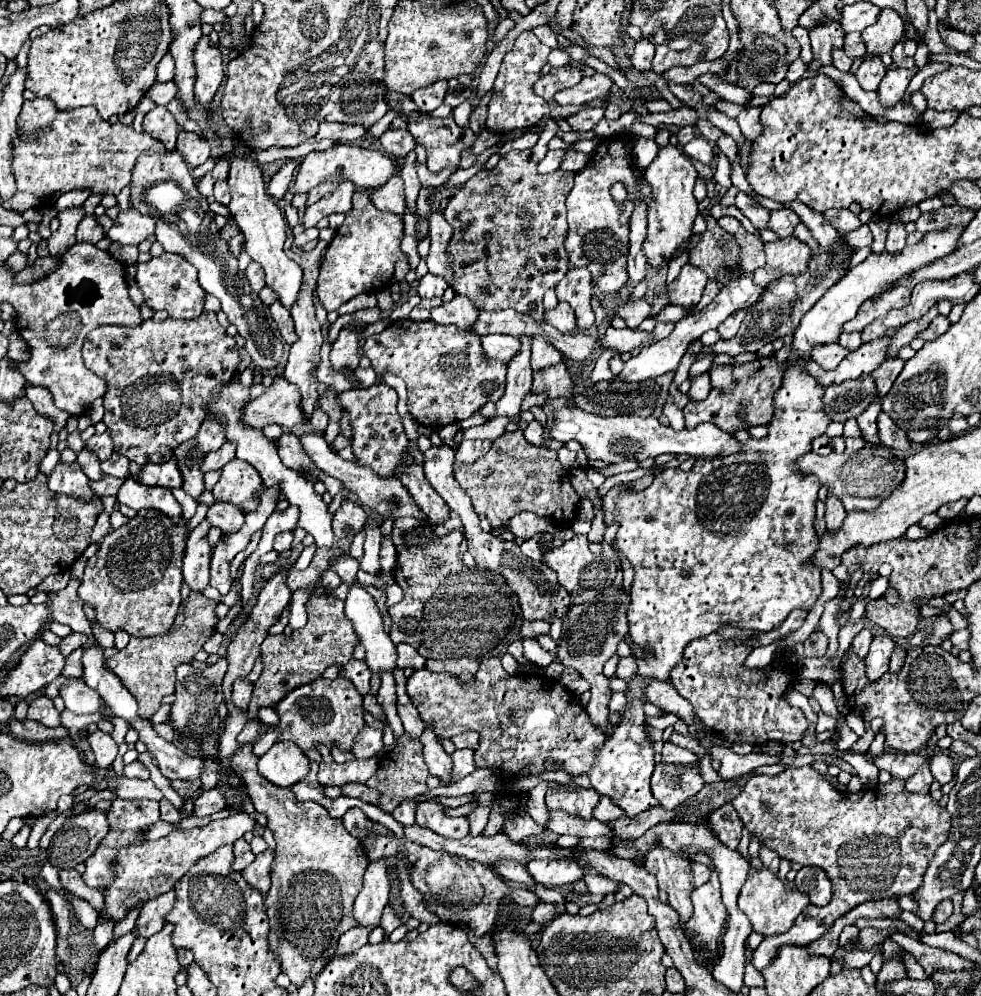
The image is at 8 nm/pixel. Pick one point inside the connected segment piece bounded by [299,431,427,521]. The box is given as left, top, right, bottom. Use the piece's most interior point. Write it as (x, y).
(387, 495)

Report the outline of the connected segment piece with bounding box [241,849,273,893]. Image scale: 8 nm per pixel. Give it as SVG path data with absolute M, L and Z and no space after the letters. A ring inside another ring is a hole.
M267 849L267 853L261 853L251 865L247 865L241 873L243 879L255 887L259 893L267 893L271 887L271 877L269 877L269 869L271 869L271 861L273 861L273 851Z

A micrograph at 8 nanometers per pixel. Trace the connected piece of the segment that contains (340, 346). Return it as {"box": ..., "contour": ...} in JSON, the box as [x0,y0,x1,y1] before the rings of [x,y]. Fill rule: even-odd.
{"box":[331,329,361,371],"contour":[[[341,329],[337,341],[333,343],[333,349],[331,349],[331,365],[335,371],[341,371],[343,367],[357,369],[359,357],[361,357],[359,343],[361,343],[359,331]]]}

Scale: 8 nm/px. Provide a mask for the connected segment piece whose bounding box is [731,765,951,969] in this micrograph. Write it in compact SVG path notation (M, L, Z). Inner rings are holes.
M811 765L787 769L779 775L755 775L747 781L743 791L735 801L731 801L735 811L739 813L743 825L759 837L761 843L765 843L769 849L777 851L779 857L785 857L789 861L795 861L799 865L809 863L811 867L819 867L825 871L825 875L831 881L831 901L825 907L807 905L801 915L795 919L793 927L787 933L765 937L763 943L753 953L753 965L757 969L767 967L777 949L783 945L809 945L811 941L819 939L835 919L843 917L843 913L851 911L855 905L863 901L877 901L877 899L889 899L889 897L901 897L911 895L923 879L923 869L927 869L927 861L933 857L935 849L943 845L949 837L951 829L951 817L945 807L941 807L937 801L931 799L929 793L879 793L877 789L861 789L859 793L849 791L837 791L831 787L831 783L819 775ZM763 803L769 803L769 809L763 807Z

